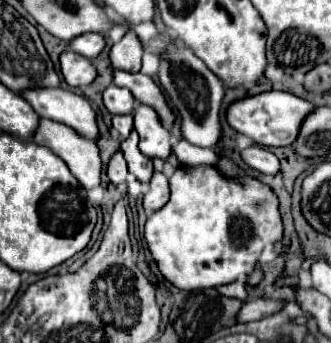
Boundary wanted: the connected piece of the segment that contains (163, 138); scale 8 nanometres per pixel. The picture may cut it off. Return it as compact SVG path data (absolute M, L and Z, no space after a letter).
M139 105L135 113L135 131L139 133L139 151L145 157L167 161L171 155L171 135L149 105Z

